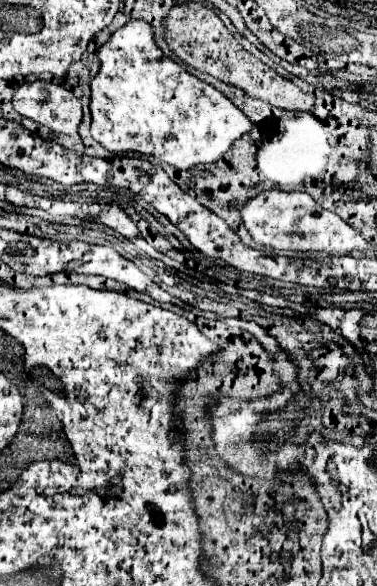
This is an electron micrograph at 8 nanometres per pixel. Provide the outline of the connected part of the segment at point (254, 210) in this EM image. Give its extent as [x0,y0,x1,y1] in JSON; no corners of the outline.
[240,190,360,256]

